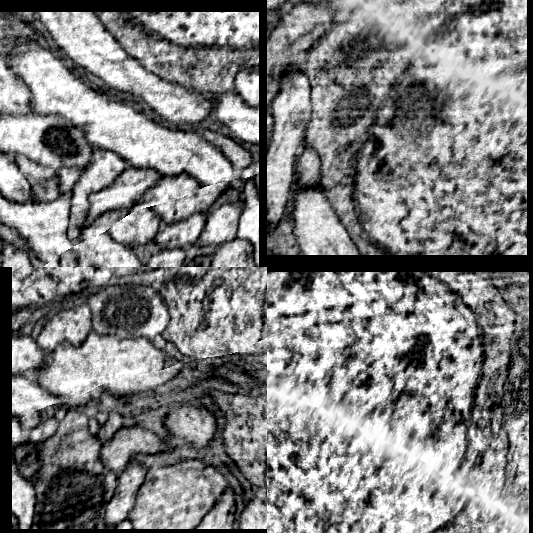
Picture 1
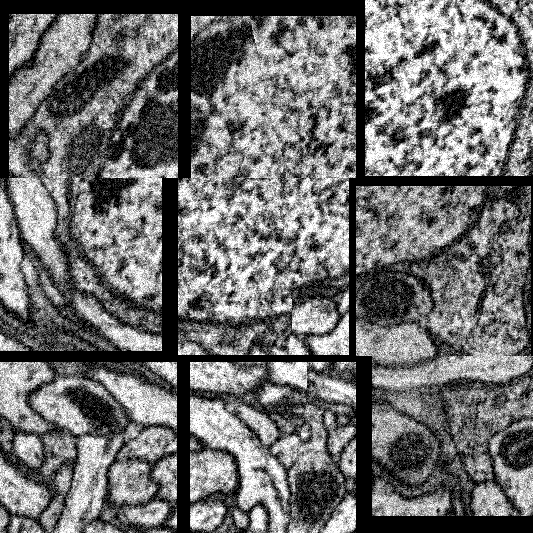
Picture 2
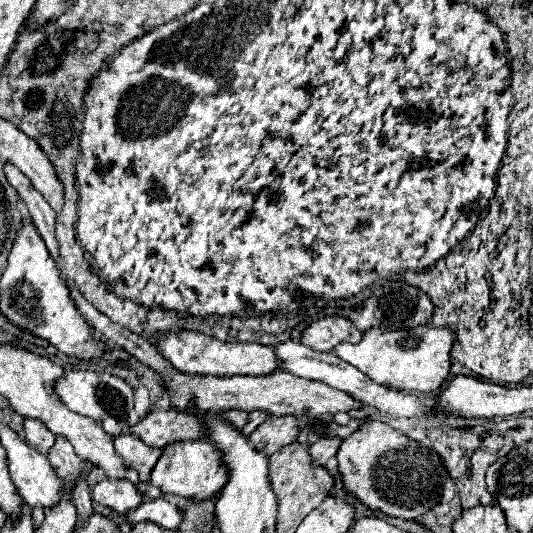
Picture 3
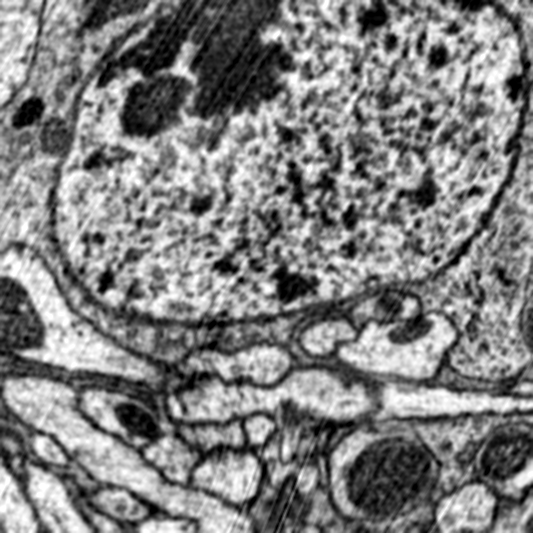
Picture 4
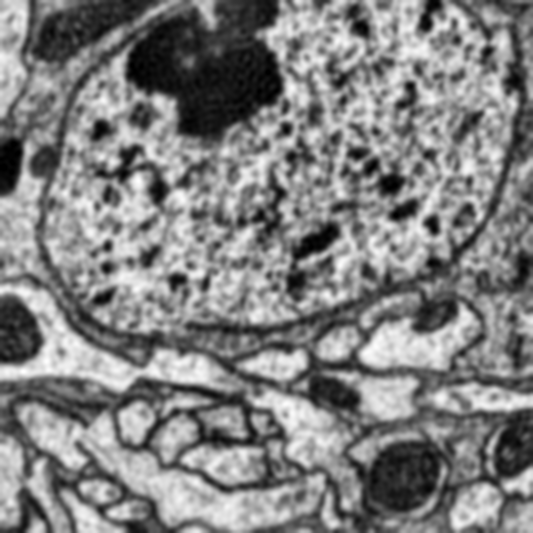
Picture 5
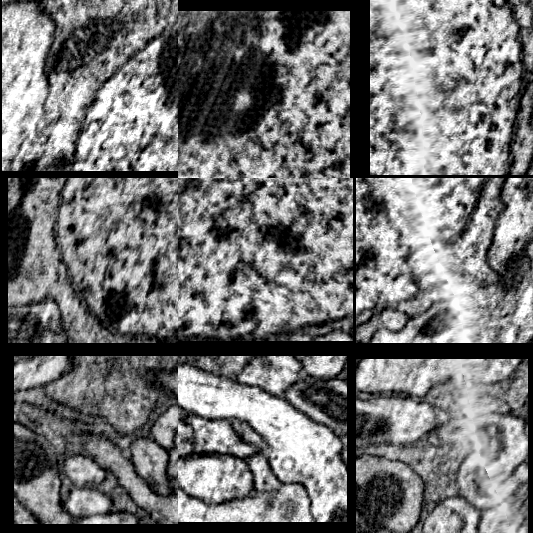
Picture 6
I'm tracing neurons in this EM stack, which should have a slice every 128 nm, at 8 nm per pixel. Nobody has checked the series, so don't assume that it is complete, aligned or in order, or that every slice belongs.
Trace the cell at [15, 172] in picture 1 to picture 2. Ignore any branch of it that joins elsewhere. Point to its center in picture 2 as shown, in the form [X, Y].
[28, 447]

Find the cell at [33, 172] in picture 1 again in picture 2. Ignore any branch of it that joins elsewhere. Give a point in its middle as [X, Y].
[61, 448]

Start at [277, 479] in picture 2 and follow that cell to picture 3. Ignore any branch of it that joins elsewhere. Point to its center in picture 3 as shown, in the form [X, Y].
[248, 515]

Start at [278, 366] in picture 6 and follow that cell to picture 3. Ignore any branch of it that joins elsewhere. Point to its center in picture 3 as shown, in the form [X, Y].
[197, 354]

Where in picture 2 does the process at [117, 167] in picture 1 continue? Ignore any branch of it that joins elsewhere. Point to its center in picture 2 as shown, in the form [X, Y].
[95, 454]

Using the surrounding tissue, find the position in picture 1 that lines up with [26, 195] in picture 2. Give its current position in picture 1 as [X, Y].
[297, 178]

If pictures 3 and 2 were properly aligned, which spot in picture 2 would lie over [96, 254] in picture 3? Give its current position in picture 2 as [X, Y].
[80, 265]

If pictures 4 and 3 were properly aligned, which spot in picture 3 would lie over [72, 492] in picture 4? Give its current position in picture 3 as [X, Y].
[66, 484]

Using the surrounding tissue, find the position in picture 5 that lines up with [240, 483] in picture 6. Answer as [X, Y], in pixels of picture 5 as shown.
[256, 476]

